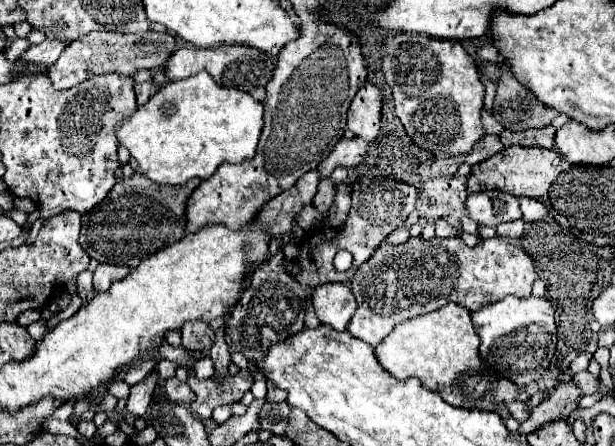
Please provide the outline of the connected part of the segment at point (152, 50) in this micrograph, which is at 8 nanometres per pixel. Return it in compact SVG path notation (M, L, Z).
M94 31L86 35L84 39L78 39L70 43L60 59L48 69L48 75L52 79L54 89L70 89L78 83L84 83L92 79L94 75L106 75L106 73L120 73L120 75L134 75L138 69L156 69L166 65L168 57L174 53L174 37L168 33L100 33Z

